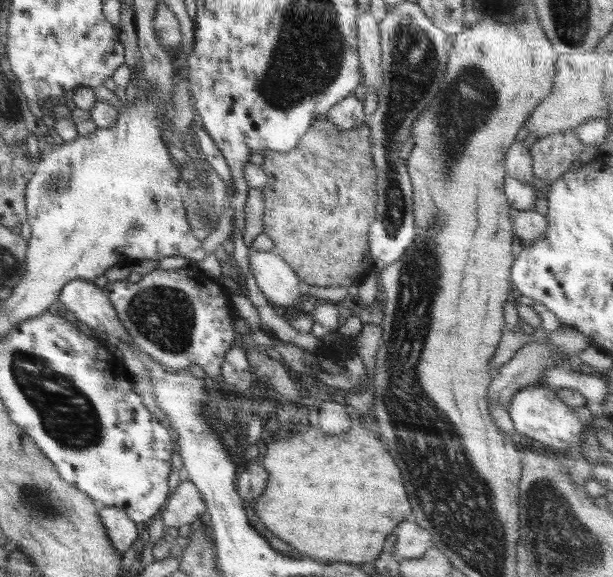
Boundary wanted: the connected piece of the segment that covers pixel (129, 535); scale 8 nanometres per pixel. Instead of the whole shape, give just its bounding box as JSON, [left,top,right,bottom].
[98,506,138,553]

